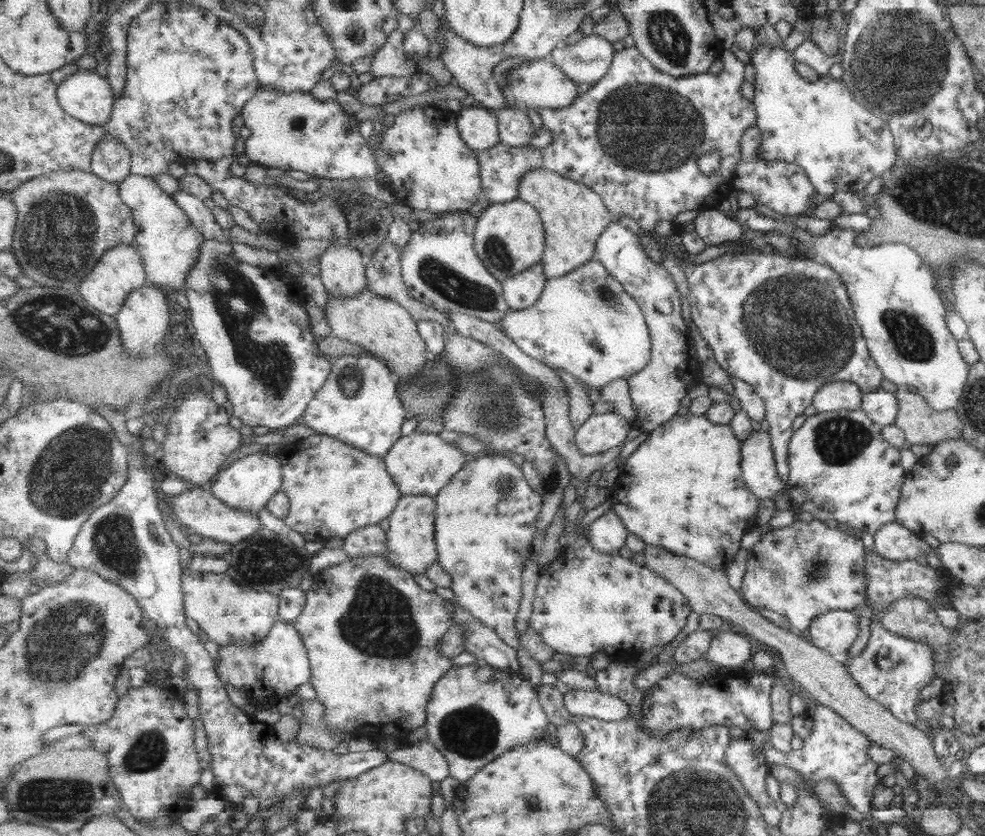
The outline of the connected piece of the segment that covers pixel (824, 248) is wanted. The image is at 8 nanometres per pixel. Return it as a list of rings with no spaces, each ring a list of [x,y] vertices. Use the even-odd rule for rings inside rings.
[[[836,226],[831,232],[822,235],[796,228],[788,236],[838,273],[847,288],[854,318],[866,339],[867,349],[881,370],[882,377],[897,387],[905,387],[922,396],[938,412],[956,408],[968,383],[969,364],[962,358],[956,337],[946,326],[948,305],[944,298],[940,298],[940,294],[936,294],[934,276],[922,261],[922,257],[908,246],[899,243],[874,247],[859,246],[854,229],[840,229]]]

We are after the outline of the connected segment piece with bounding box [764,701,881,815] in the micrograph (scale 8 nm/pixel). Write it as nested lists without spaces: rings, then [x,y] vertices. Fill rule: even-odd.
[[[814,701],[809,702],[810,716],[813,723],[812,731],[803,740],[802,748],[790,752],[780,752],[775,748],[764,750],[766,762],[769,765],[780,764],[799,772],[806,780],[817,783],[821,780],[836,782],[842,796],[858,813],[867,813],[872,808],[872,796],[876,786],[881,783],[876,770],[879,764],[870,759],[868,748],[874,744],[853,728],[848,722],[832,709]]]

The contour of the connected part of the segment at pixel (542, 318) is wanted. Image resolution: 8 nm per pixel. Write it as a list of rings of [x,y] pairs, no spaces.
[[[597,259],[584,267],[576,268],[566,276],[549,279],[542,298],[533,307],[524,310],[511,308],[499,324],[530,356],[552,368],[570,372],[579,381],[582,380],[594,388],[594,391],[597,389],[602,392],[608,384],[620,378],[630,381],[630,377],[642,372],[652,362],[654,343],[649,320],[646,319],[642,305],[628,292],[624,283]]]

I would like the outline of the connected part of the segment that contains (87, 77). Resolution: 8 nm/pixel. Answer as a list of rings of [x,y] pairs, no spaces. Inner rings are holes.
[[[80,70],[70,76],[58,90],[62,107],[71,116],[87,124],[106,126],[117,103],[113,85],[96,70]]]

